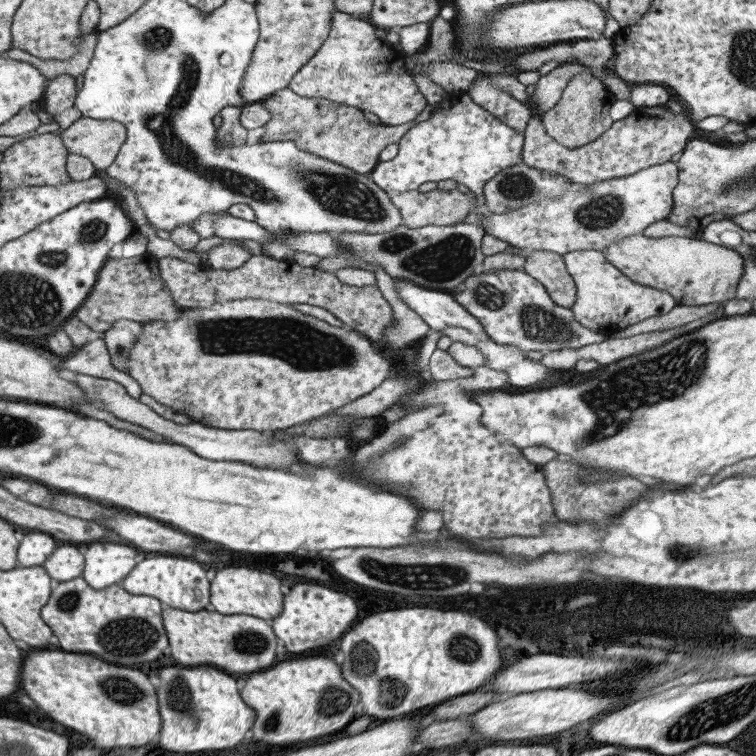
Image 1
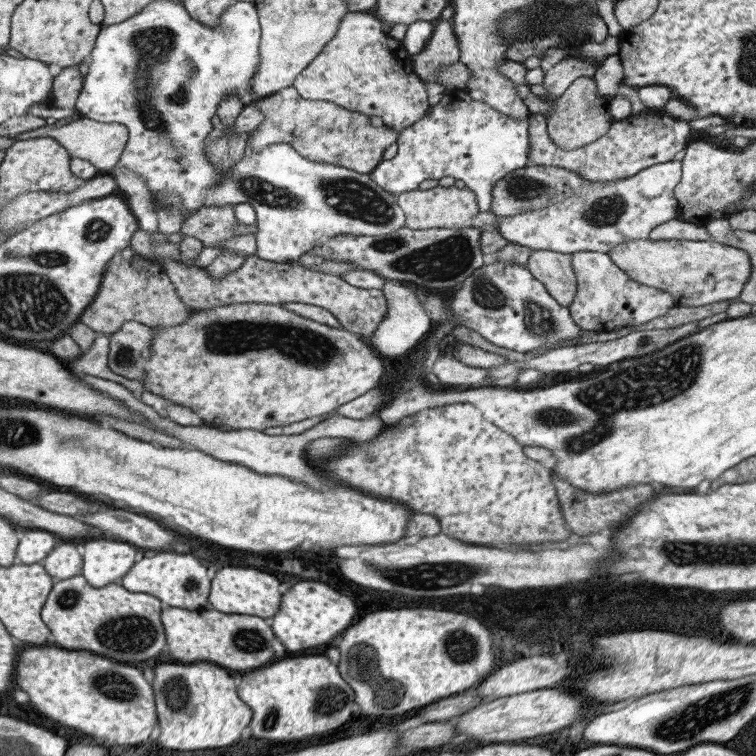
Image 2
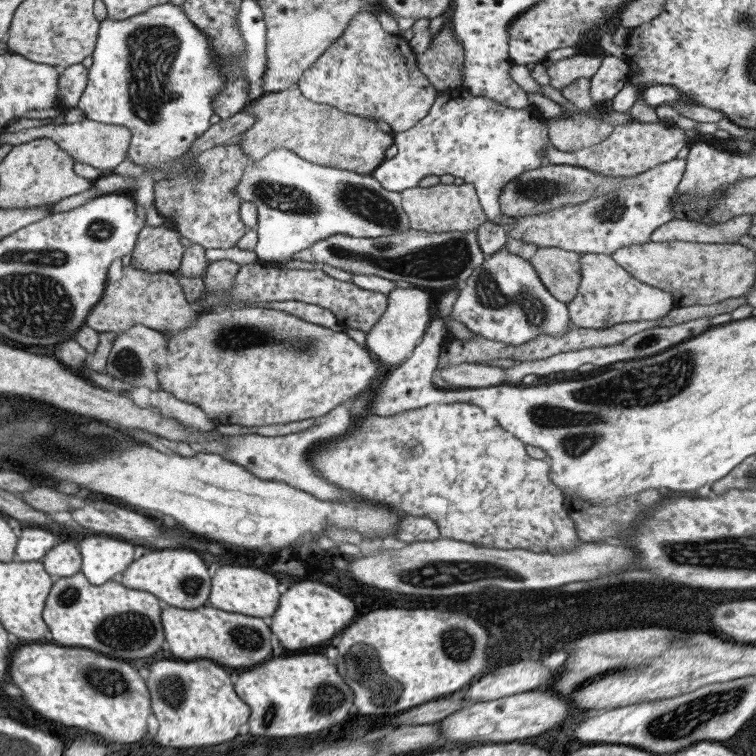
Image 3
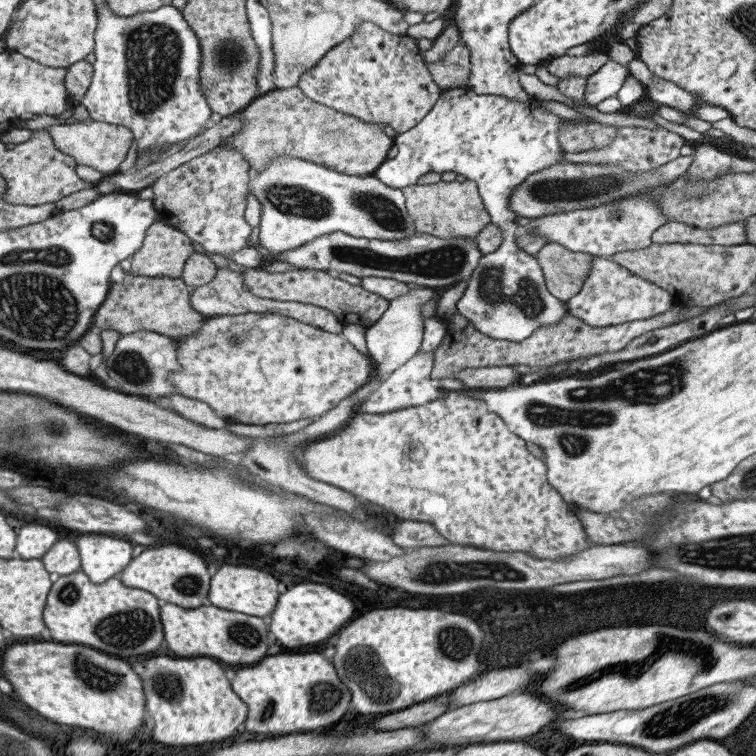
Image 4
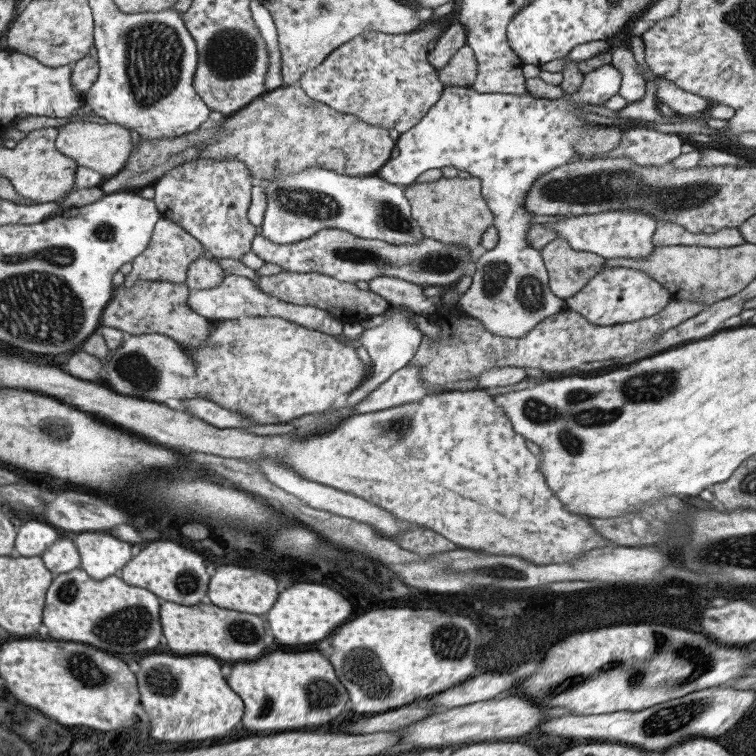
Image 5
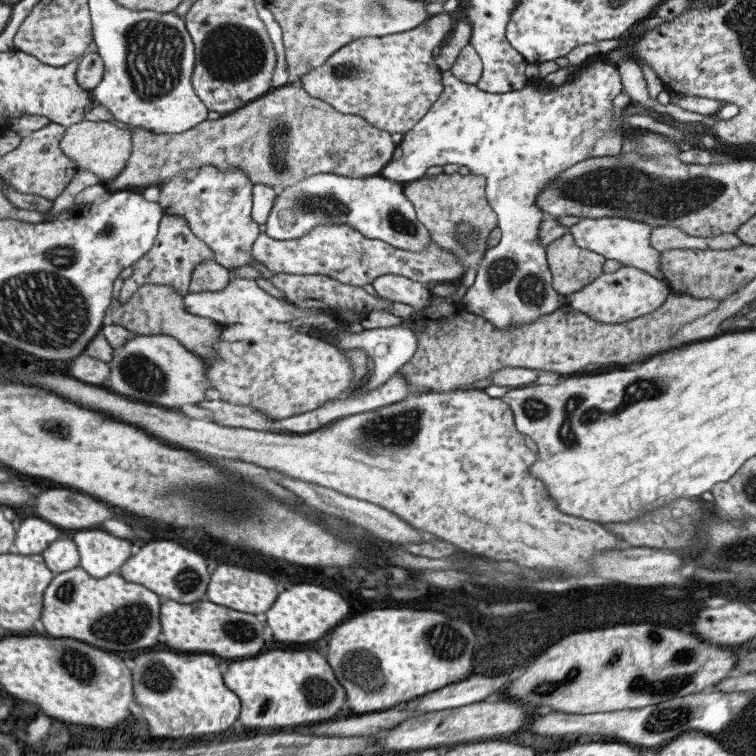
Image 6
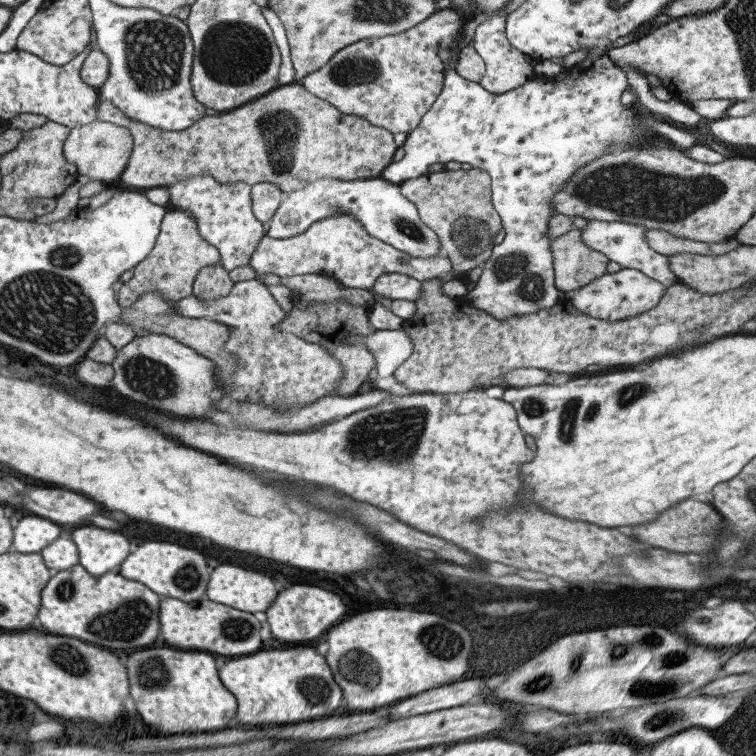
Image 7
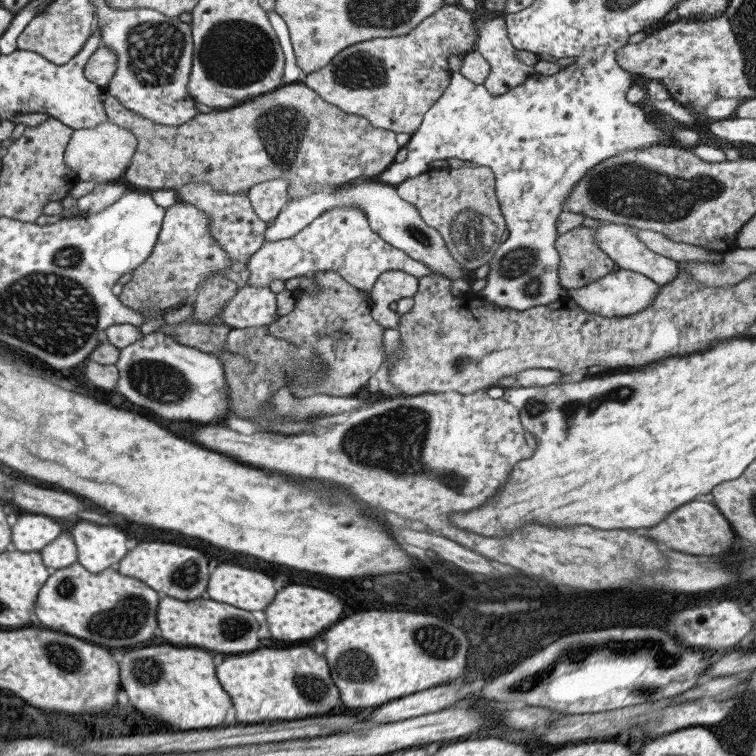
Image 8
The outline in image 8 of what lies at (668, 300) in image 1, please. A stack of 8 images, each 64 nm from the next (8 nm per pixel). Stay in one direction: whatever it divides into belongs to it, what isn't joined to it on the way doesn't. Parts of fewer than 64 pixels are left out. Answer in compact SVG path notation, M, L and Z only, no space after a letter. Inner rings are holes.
M617 269L616 271L611 270L602 277L597 277L595 281L585 286L569 289L565 294L573 299L574 304L584 312L596 314L596 316L602 318L620 318L639 313L647 306L650 306L659 290L659 285L656 282L642 274Z

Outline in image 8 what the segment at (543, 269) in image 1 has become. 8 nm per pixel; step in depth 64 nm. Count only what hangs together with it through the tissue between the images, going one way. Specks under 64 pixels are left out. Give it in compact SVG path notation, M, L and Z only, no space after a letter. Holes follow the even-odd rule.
M577 226L557 236L555 250L559 254L559 265L557 274L559 276L559 286L563 290L577 289L595 281L597 277L611 272L615 262L597 246L593 240L593 229L584 226Z

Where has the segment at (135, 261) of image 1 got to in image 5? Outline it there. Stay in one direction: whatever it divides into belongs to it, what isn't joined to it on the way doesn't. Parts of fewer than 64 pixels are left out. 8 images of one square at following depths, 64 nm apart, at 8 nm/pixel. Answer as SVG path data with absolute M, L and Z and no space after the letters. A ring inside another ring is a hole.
M137 280L130 287L119 285L112 290L110 300L101 311L98 325L121 330L126 336L138 334L162 334L178 342L183 348L197 347L207 339L211 321L205 319L187 305L191 291L185 283L169 281Z

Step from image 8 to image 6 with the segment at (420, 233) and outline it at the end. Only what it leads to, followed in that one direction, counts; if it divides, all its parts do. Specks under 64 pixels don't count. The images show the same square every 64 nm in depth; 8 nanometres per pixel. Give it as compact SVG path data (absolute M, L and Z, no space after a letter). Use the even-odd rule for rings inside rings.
M317 173L287 185L275 188L277 195L273 197L273 205L265 219L263 232L276 241L287 241L305 236L315 226L321 224L347 224L357 230L363 238L386 242L395 248L413 252L425 249L431 243L428 230L415 218L414 208L402 193L402 184L385 180L379 174L363 178L342 177L331 173Z

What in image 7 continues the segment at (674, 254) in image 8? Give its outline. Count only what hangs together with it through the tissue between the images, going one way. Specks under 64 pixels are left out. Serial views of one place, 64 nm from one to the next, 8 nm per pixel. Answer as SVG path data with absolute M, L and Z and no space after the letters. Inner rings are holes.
M646 229L645 241L651 250L662 255L675 253L693 253L699 255L720 255L728 253L739 246L739 242L733 239L725 239L713 242L701 242L685 237L677 237L669 231L659 229Z

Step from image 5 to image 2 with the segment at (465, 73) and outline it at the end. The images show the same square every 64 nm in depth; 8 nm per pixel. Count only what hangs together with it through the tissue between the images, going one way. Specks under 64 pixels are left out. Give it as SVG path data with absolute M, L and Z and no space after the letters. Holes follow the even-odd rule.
M437 18L431 36L417 55L410 55L412 68L423 81L437 84L439 69L459 60L459 48L452 24L447 19Z

